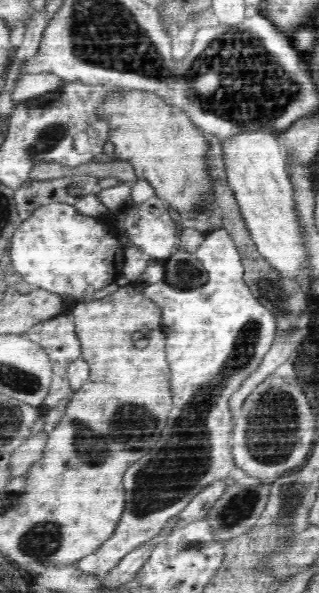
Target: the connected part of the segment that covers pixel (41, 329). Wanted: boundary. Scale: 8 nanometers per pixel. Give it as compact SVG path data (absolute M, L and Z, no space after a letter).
M57 315L34 326L25 334L29 340L39 344L47 353L52 368L49 393L45 395L45 405L57 407L67 397L73 387L68 379L71 363L80 359L81 346L75 334L72 315Z

